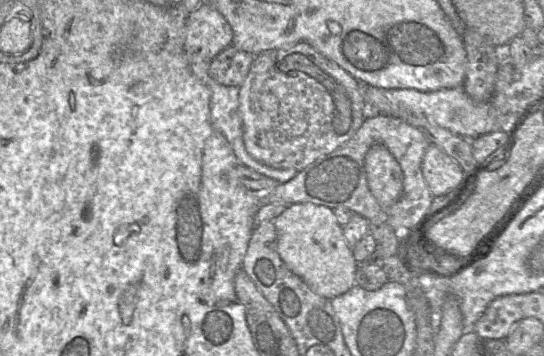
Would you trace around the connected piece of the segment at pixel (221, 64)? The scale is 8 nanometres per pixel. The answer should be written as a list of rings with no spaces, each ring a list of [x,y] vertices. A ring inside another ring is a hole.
[[[230,43],[209,62],[209,72],[220,83],[239,86],[248,74],[255,55]]]

